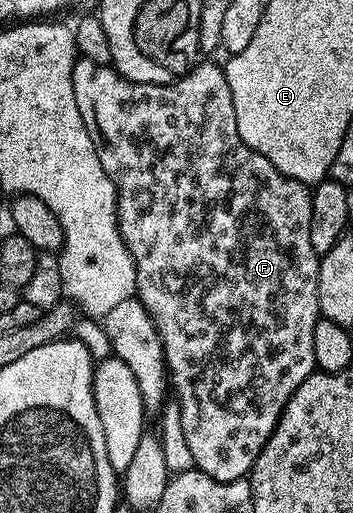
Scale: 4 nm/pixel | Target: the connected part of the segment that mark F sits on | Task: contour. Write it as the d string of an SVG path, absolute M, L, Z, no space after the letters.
M80 57L75 63L73 84L75 85L75 95L77 96L77 108L81 112L81 120L85 120L85 128L93 140L93 148L97 148L97 160L101 160L101 168L105 168L105 172L110 176L111 182L115 186L115 209L117 211L119 237L123 239L124 245L127 246L127 251L131 254L132 264L135 267L135 294L138 297L139 303L145 308L147 315L151 317L151 322L159 334L159 339L163 342L165 370L169 375L173 394L179 397L177 405L179 407L179 415L181 416L181 428L185 432L185 444L189 444L189 452L195 461L194 469L200 470L202 474L208 474L210 478L218 482L237 482L246 479L250 475L251 465L255 462L264 443L267 442L268 436L279 419L279 413L283 410L283 405L289 401L293 396L293 392L297 392L300 384L316 369L315 357L313 356L313 328L321 317L319 305L317 304L317 272L319 271L320 255L313 252L313 243L309 241L311 190L308 183L298 182L289 176L285 176L277 168L273 168L273 164L269 164L269 160L265 160L265 156L261 156L261 152L249 148L249 144L245 144L241 140L241 136L237 132L237 120L233 112L233 92L229 88L226 69L222 65L214 66L211 60L203 61L207 62L201 63L202 61L200 61L198 64L192 65L186 74L178 75L178 77L170 82L130 82L128 78L123 77L118 70L112 68L110 65L99 66L87 58Z

